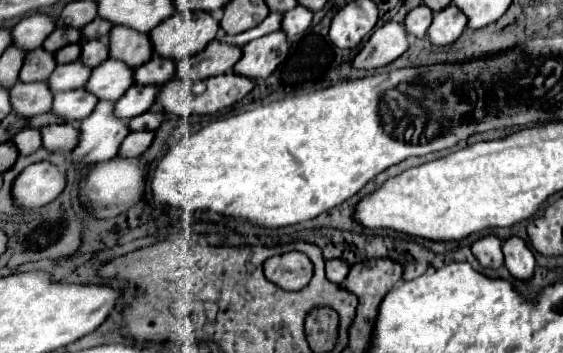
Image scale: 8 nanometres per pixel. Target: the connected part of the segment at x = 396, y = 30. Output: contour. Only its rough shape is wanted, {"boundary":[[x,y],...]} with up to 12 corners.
{"boundary":[[386,22],[352,60],[354,68],[390,64],[410,46],[400,22]]}

